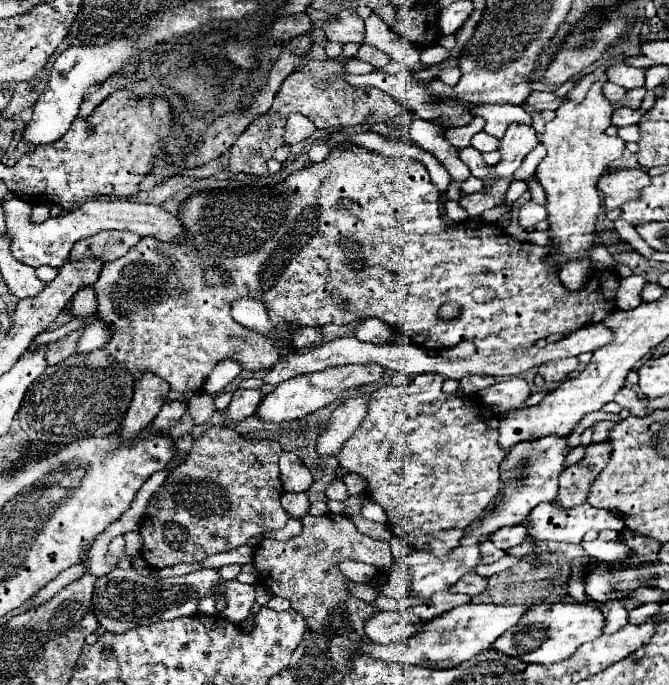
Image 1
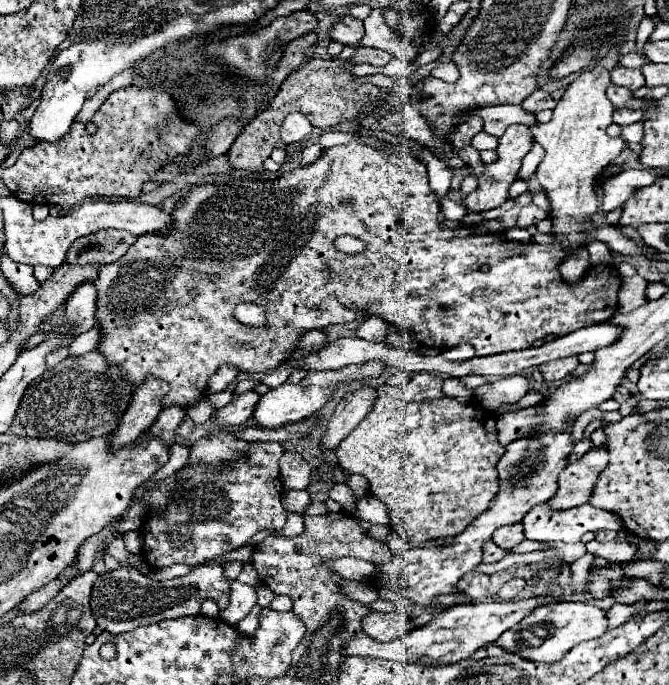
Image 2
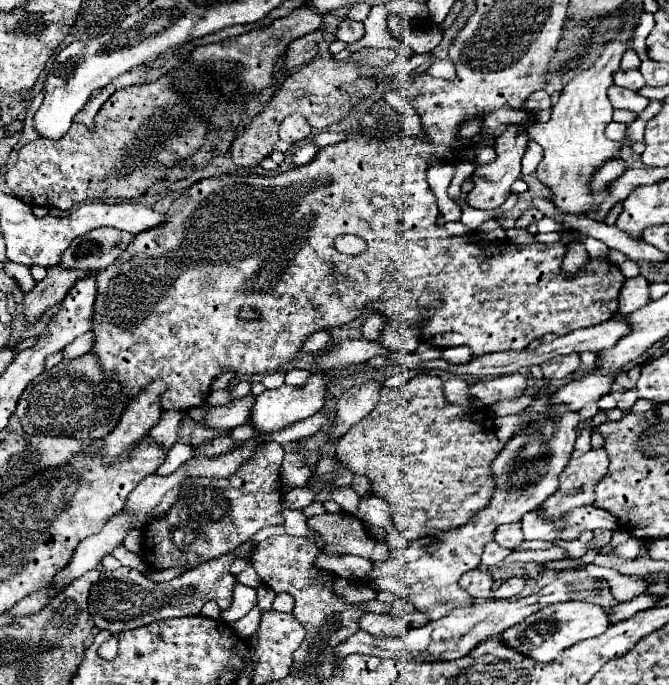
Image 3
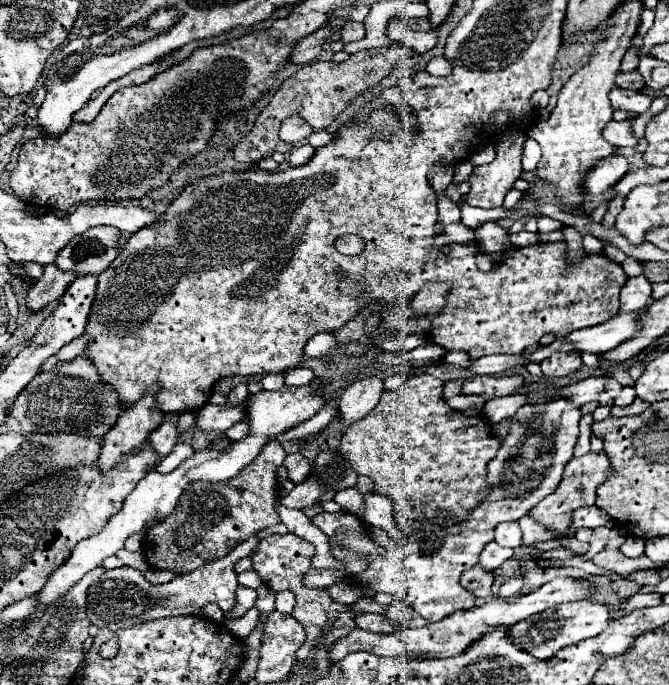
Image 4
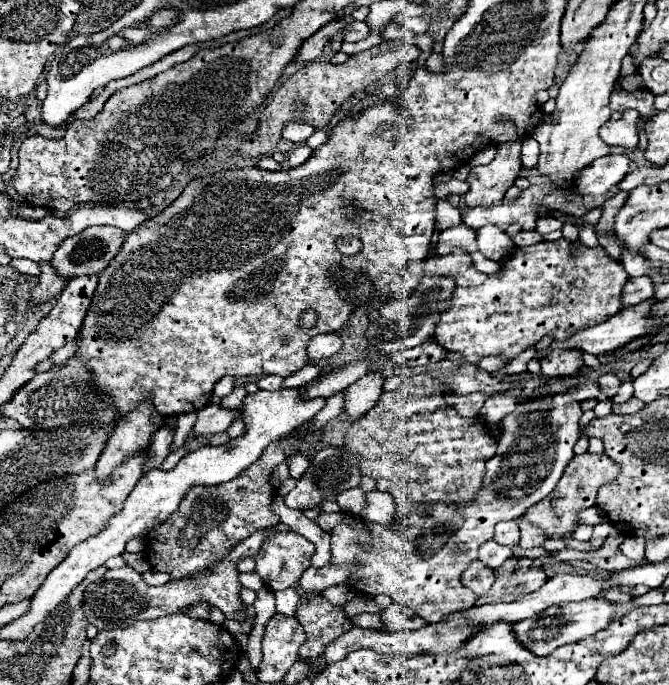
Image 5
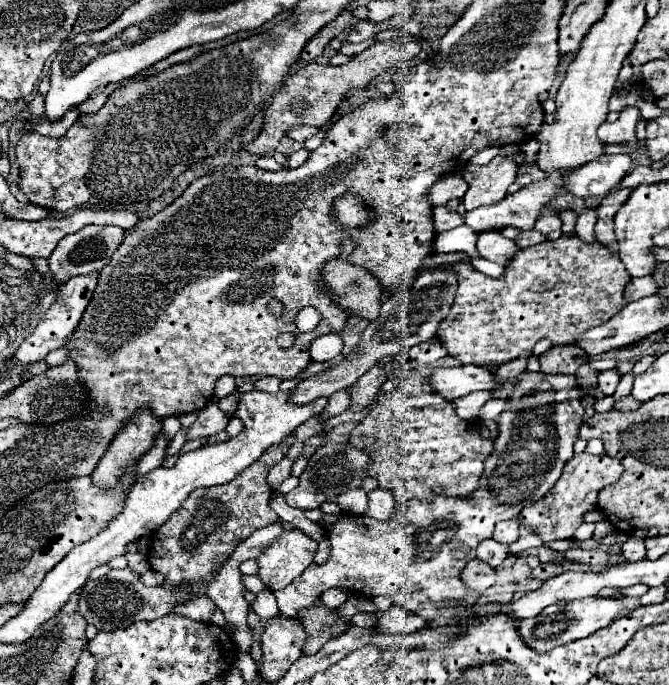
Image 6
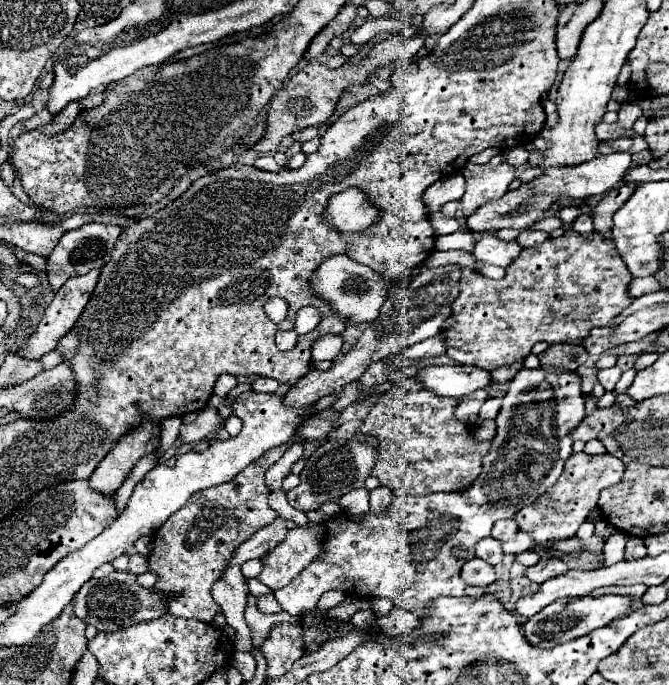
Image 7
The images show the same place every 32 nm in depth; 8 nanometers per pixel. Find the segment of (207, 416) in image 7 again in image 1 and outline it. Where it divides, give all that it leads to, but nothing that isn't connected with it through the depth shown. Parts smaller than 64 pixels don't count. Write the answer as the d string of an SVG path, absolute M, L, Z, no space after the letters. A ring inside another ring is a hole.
M238 388L234 392L230 408L226 410L226 416L230 420L244 420L244 418L248 418L248 416L252 416L256 412L256 408L260 406L262 398L264 398L262 390L244 390L244 388Z

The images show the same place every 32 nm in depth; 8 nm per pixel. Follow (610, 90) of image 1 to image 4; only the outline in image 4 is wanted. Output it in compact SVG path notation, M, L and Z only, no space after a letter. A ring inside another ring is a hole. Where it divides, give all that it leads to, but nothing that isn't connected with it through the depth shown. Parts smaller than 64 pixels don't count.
M614 86L612 92L610 92L610 102L612 102L614 110L628 110L628 112L642 114L652 104L652 98L646 96L646 94L642 94L642 92L624 90L624 88Z

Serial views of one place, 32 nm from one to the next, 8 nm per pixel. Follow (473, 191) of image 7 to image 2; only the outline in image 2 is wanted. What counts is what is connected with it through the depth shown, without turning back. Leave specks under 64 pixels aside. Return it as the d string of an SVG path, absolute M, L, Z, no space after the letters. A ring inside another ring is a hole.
M520 124L508 126L508 130L504 132L504 136L498 138L498 150L496 150L498 156L500 156L498 162L494 162L494 164L490 164L486 168L486 172L478 178L480 186L462 200L462 206L468 212L486 212L486 210L492 210L492 208L498 208L500 204L504 204L506 198L508 198L508 188L516 180L516 174L520 170L522 158L530 152L532 146L534 146L534 136L532 136L532 132L530 132L528 126L520 126Z

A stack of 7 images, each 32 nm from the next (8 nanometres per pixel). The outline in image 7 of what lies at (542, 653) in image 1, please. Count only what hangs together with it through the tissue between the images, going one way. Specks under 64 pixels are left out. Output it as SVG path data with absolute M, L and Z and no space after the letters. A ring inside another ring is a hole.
M596 596L596 598L574 598L574 600L558 600L540 610L536 616L528 618L522 624L522 632L526 640L536 648L552 648L556 644L586 636L588 632L608 626L612 620L620 618L630 610L630 600L626 596Z

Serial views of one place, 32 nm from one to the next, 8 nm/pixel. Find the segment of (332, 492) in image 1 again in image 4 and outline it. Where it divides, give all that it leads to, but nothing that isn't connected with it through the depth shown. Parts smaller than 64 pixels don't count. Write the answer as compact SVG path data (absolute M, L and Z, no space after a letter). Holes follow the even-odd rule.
M346 488L334 494L334 502L340 504L340 508L350 514L358 514L362 506L362 494L356 488Z

